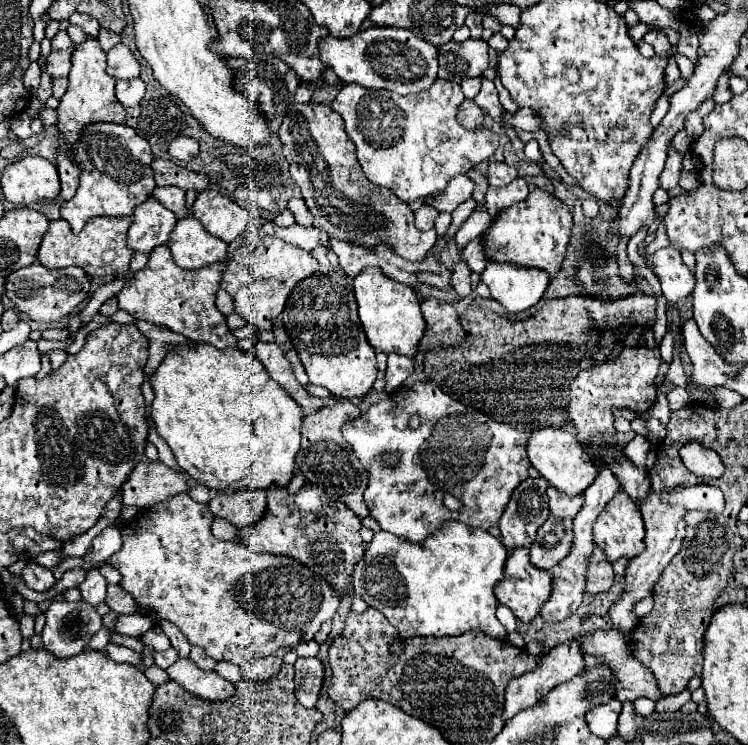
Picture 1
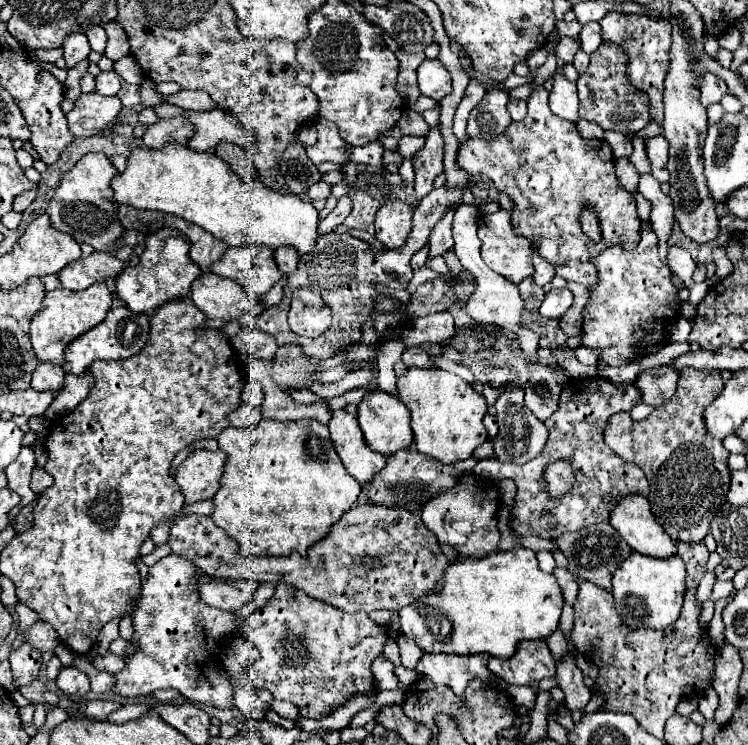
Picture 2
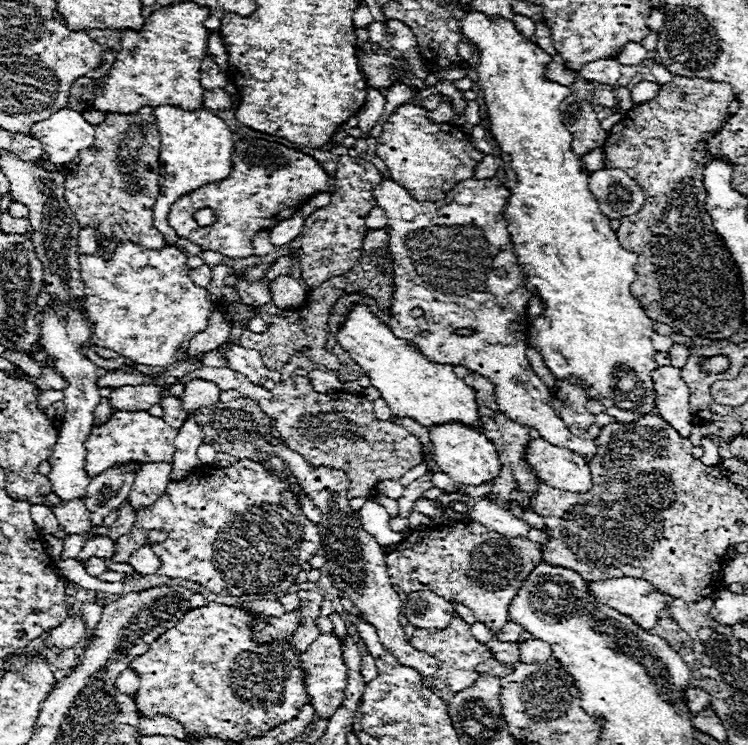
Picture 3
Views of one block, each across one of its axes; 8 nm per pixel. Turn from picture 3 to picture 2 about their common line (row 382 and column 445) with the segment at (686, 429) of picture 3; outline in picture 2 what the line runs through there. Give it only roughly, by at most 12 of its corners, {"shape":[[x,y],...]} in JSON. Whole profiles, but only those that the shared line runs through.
{"shape":[[422,654],[416,672],[462,694],[490,656]]}

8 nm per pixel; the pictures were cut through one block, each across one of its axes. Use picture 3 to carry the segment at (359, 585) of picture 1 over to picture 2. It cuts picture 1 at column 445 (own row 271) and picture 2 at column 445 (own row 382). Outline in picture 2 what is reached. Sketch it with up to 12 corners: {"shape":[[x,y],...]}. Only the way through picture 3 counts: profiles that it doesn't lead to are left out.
{"shape":[[518,546],[458,558],[400,610],[424,652],[508,660],[546,640],[562,588]]}

